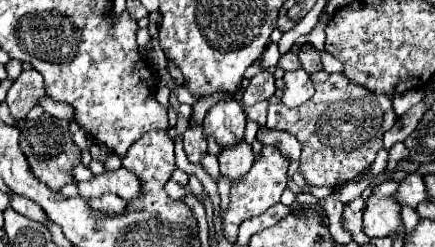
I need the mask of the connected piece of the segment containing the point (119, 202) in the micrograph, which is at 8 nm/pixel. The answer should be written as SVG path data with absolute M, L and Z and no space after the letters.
M103 194L103 196L99 196L99 198L91 198L89 204L91 204L91 208L95 208L95 210L103 210L103 212L111 212L111 214L113 214L113 212L123 210L125 200L119 198L117 194Z

